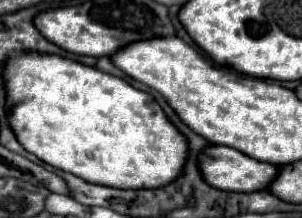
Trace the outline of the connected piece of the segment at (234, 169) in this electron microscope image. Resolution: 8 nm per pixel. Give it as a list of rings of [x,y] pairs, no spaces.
[[[215,145],[215,147],[209,147],[201,155],[201,173],[203,173],[205,181],[211,183],[217,189],[235,191],[235,193],[253,193],[253,191],[267,189],[269,183],[277,177],[279,167],[277,165],[271,165],[271,163],[257,161],[253,157],[247,157],[245,153],[241,153],[241,151],[233,149],[233,147]]]

